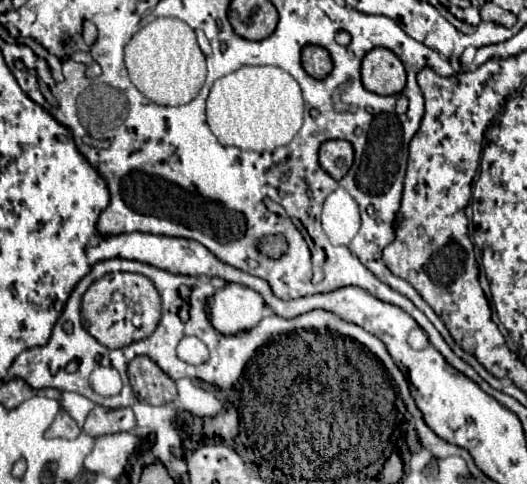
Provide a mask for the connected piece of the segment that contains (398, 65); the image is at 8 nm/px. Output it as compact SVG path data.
M376 47L362 61L362 83L378 95L400 93L406 85L404 65L390 49Z

